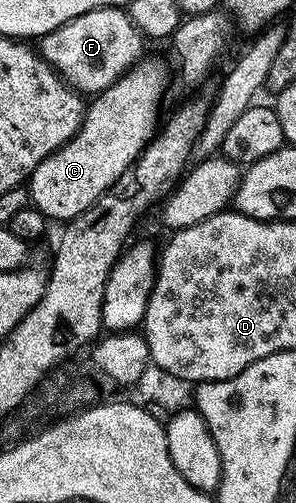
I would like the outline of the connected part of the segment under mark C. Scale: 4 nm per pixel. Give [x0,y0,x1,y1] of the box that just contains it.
[27,57,171,221]

